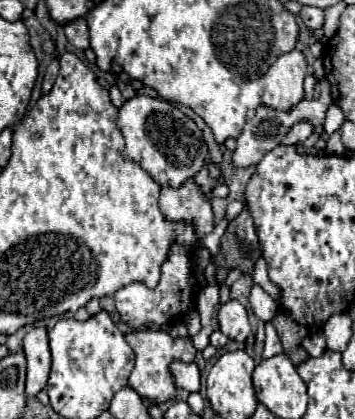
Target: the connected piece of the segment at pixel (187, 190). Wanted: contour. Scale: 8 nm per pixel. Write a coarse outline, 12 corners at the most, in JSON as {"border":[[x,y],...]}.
{"border":[[194,179],[162,187],[160,211],[190,223],[196,243],[214,229],[212,205]]}

